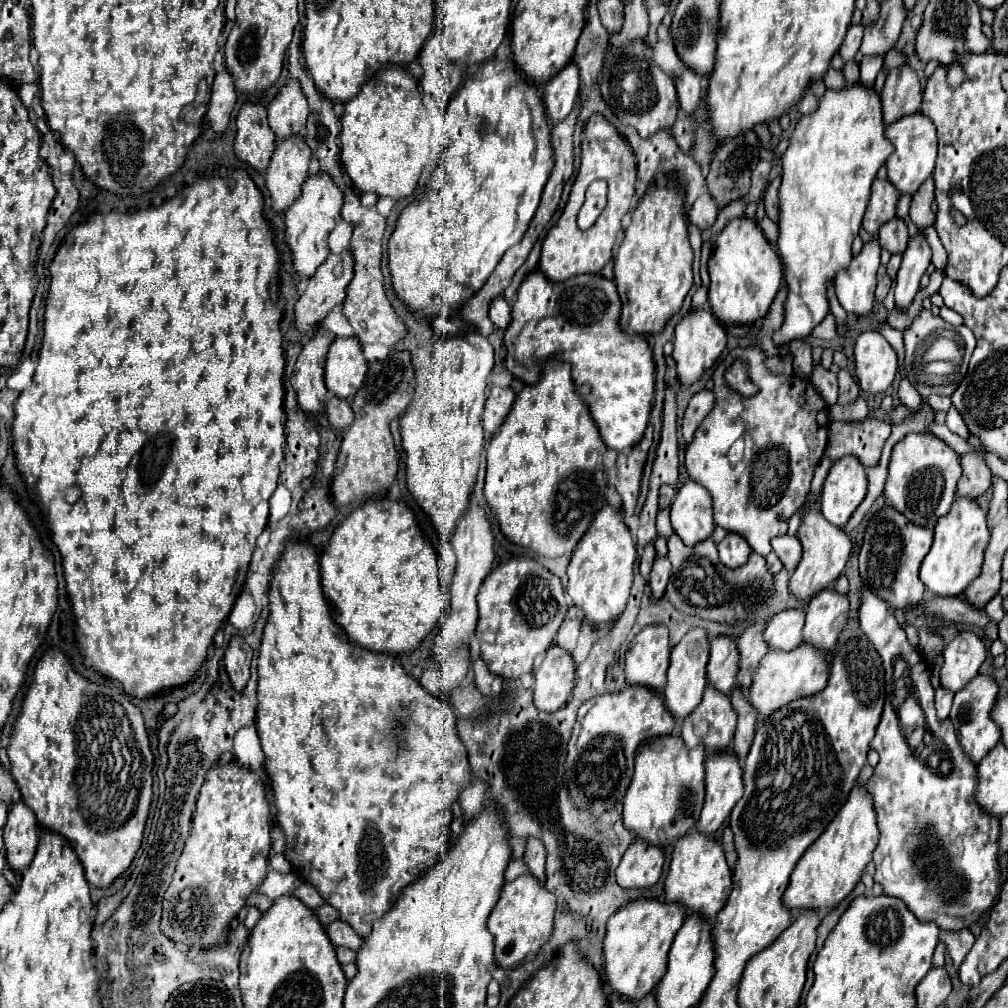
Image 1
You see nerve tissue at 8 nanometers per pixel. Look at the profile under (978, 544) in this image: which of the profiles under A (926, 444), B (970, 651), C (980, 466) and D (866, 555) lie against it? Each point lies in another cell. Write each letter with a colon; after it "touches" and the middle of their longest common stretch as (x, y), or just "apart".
A: touches (946, 513)
B: apart
C: touches (966, 496)
D: touches (923, 560)

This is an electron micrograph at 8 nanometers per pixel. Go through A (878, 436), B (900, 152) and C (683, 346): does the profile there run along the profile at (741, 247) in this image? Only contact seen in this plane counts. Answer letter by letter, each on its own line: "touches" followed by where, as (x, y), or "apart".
A: apart
B: apart
C: touches (714, 315)

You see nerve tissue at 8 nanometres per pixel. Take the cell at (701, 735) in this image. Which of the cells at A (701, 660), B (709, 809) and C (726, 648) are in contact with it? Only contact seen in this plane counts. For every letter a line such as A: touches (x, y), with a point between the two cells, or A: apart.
A: touches (695, 708)
B: touches (718, 753)
C: touches (718, 692)

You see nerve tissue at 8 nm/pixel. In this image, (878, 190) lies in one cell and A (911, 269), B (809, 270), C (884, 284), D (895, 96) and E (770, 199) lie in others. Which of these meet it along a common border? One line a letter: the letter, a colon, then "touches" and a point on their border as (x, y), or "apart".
A: apart
B: touches (868, 201)
C: apart
D: apart
E: apart

